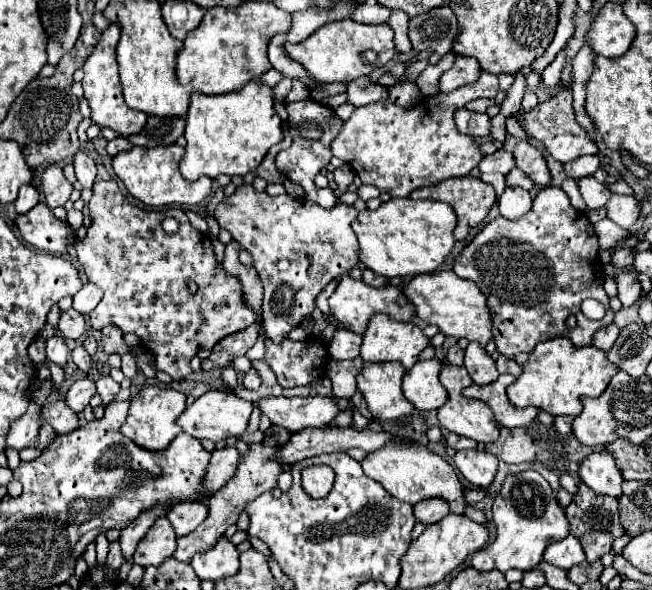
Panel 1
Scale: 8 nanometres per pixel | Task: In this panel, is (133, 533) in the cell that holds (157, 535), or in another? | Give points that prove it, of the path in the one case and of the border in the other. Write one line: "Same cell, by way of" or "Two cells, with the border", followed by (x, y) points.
Two cells, with the border (133, 559), (140, 540), (144, 538), (146, 532), (156, 521), (156, 518), (166, 515)

